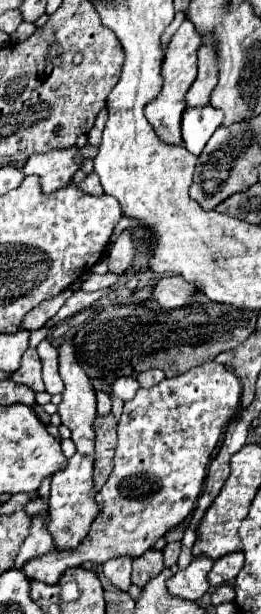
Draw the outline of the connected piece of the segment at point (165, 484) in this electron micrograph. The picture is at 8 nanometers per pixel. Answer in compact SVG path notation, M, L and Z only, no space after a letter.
M216 362L196 366L194 370L188 370L178 378L166 378L152 388L140 388L136 398L124 404L122 420L118 422L118 448L114 458L114 472L110 474L104 488L96 494L100 514L92 522L88 536L76 550L64 550L60 554L48 552L28 560L22 566L22 572L30 580L54 584L58 582L64 570L76 568L84 562L104 564L108 558L116 558L122 554L138 558L140 554L150 550L158 538L162 538L168 530L178 526L196 508L196 500L202 494L202 484L206 480L206 470L212 460L212 454L222 434L226 432L226 426L240 410L240 392L242 388L238 378Z

